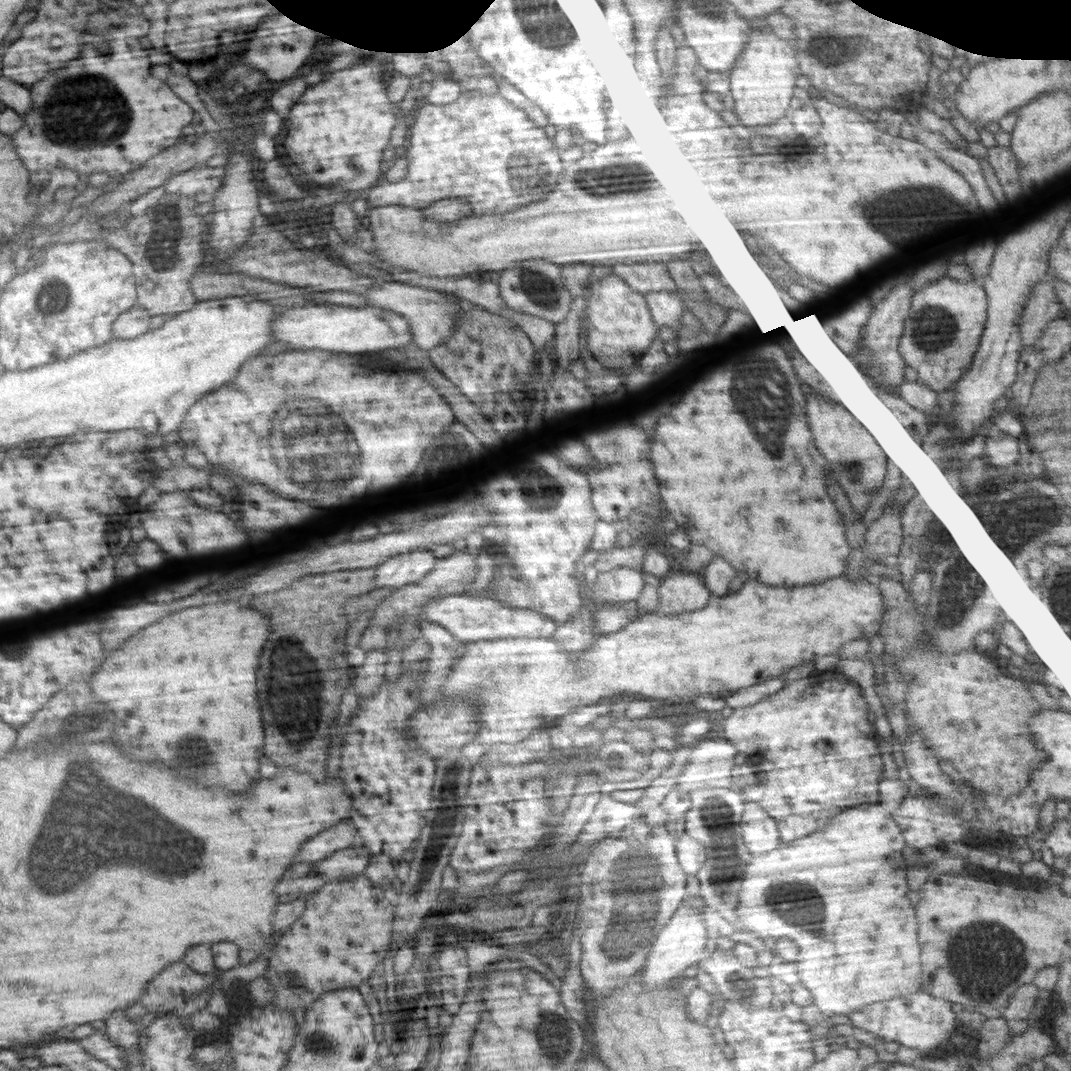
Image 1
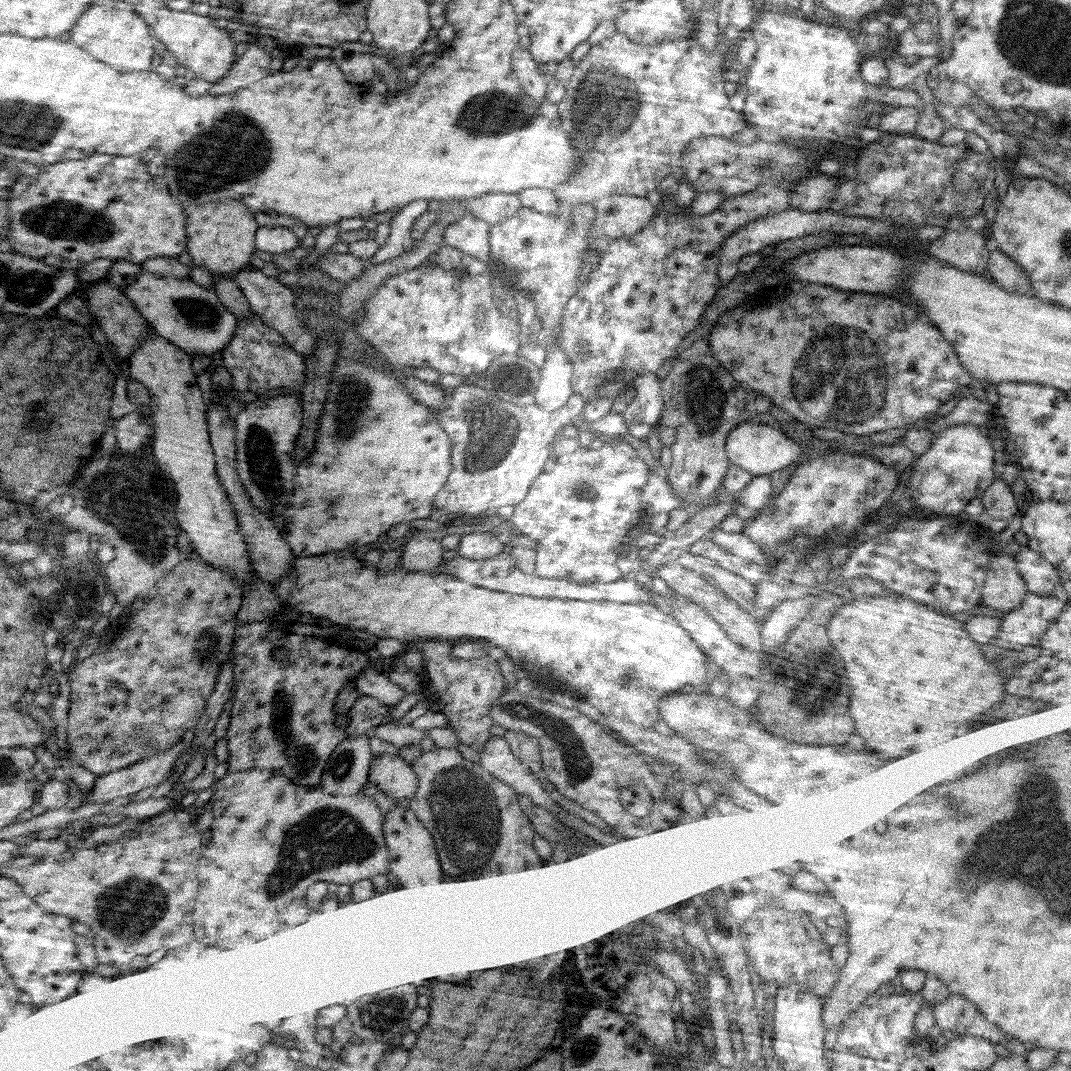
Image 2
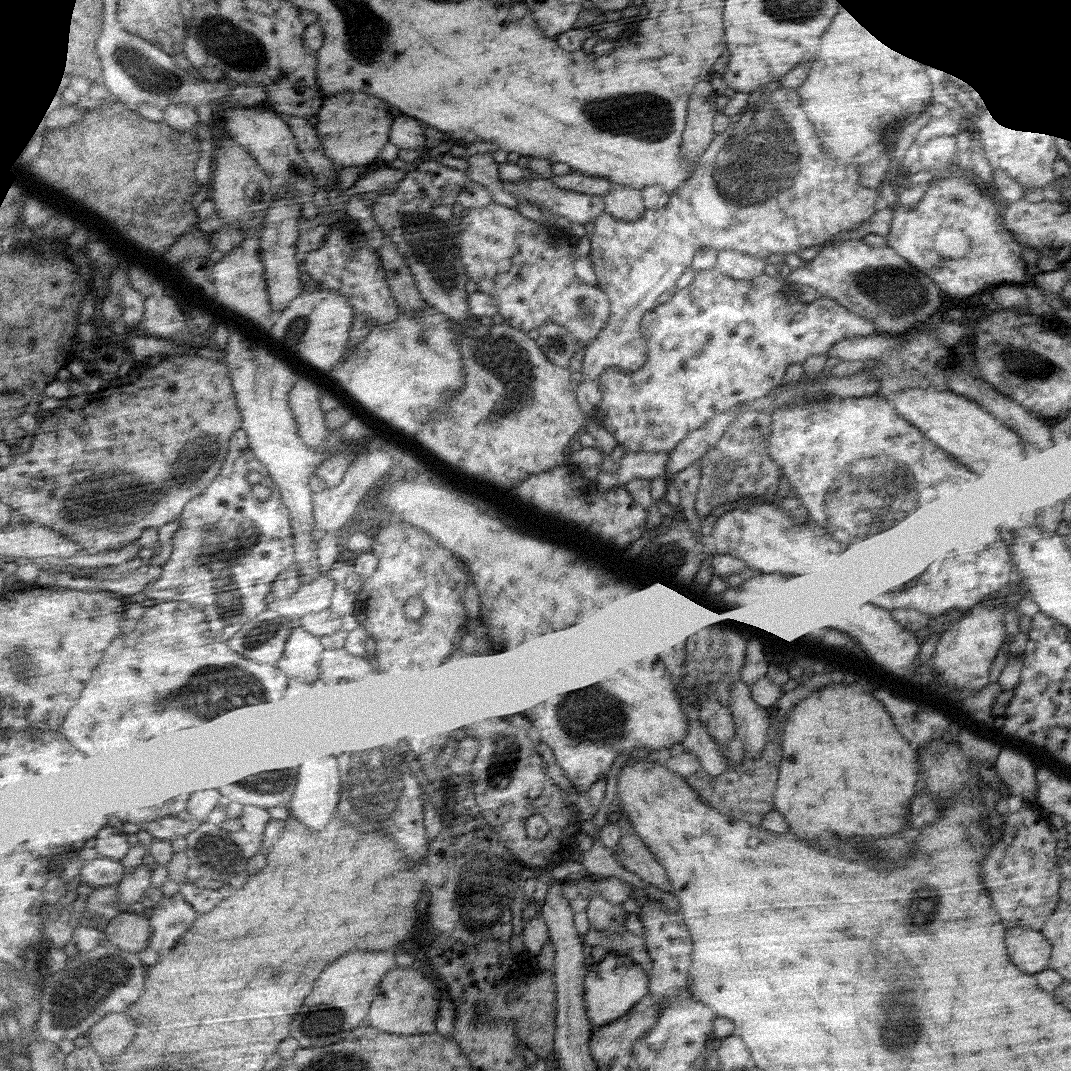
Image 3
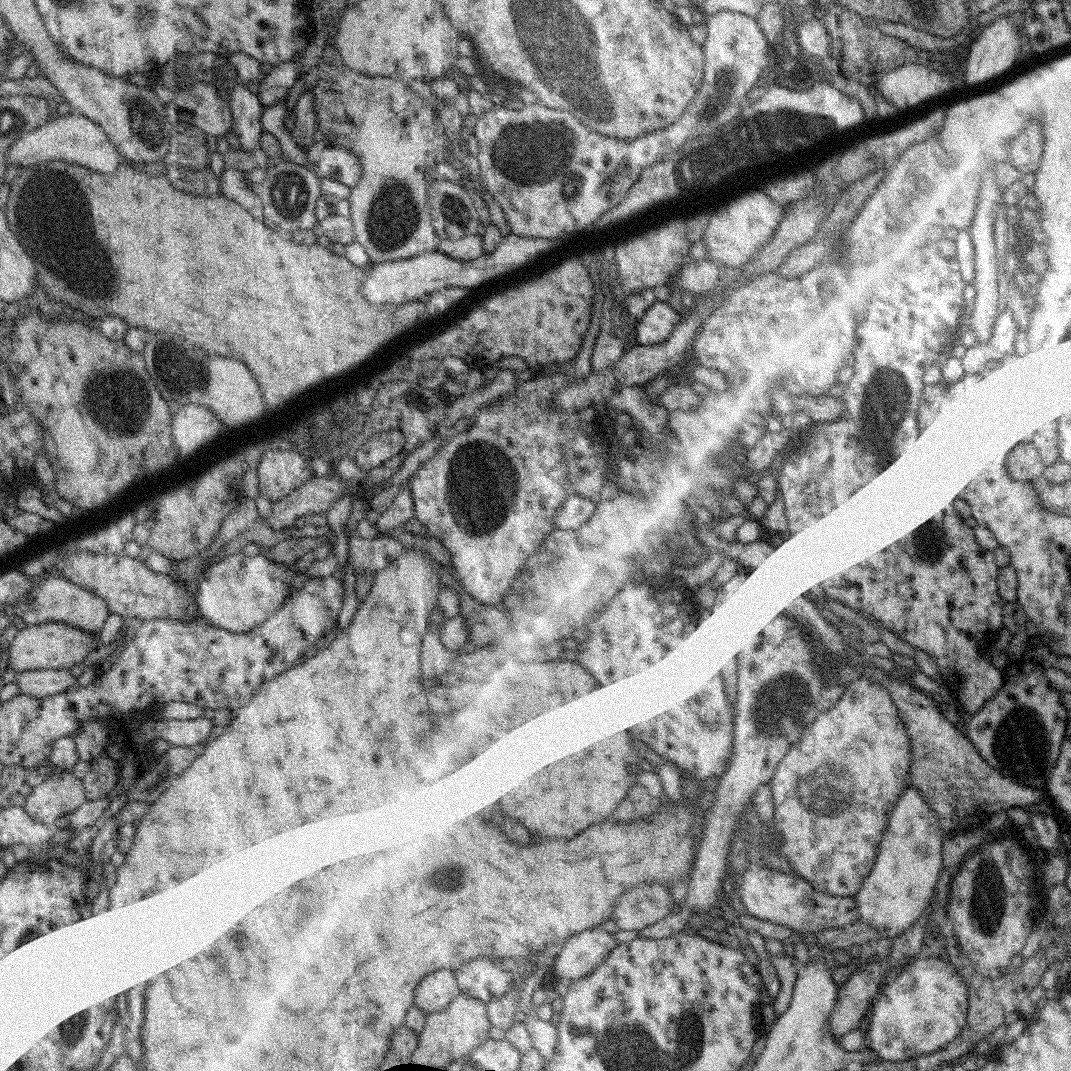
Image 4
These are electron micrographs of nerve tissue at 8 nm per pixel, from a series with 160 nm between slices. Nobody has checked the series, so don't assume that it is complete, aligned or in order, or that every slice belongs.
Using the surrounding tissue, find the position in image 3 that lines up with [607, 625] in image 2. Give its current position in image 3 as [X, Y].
[577, 592]

